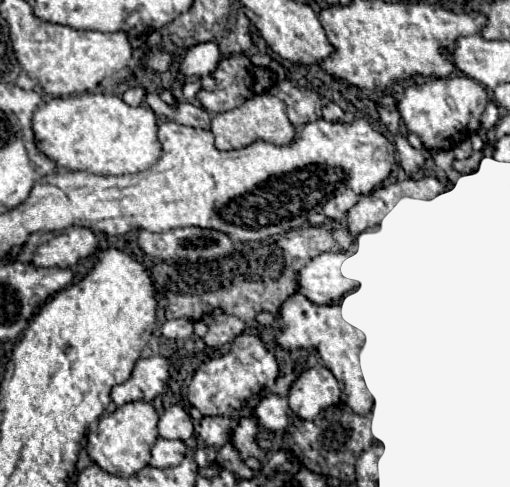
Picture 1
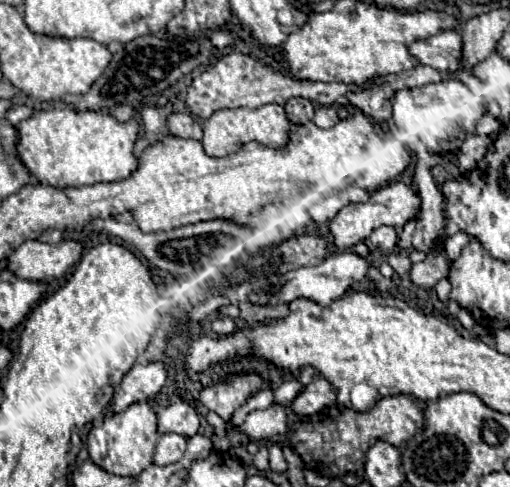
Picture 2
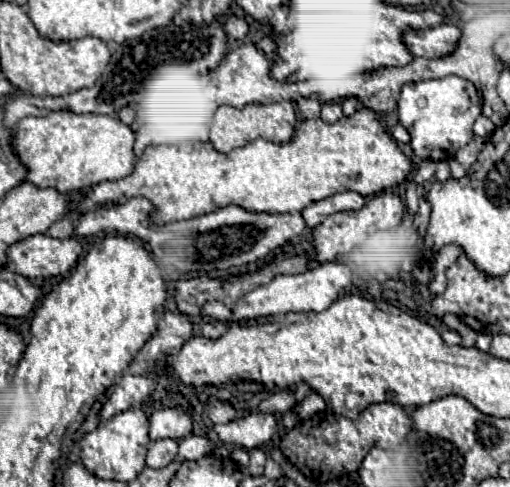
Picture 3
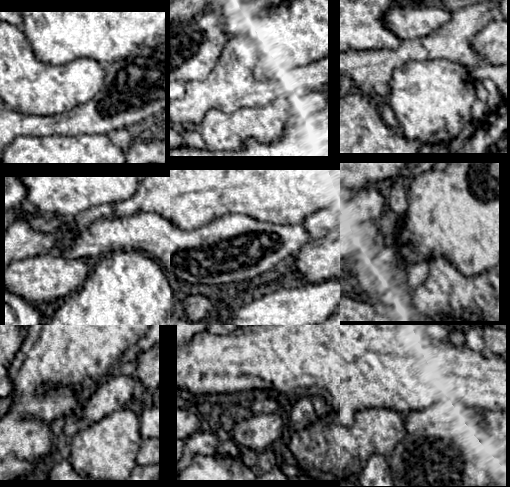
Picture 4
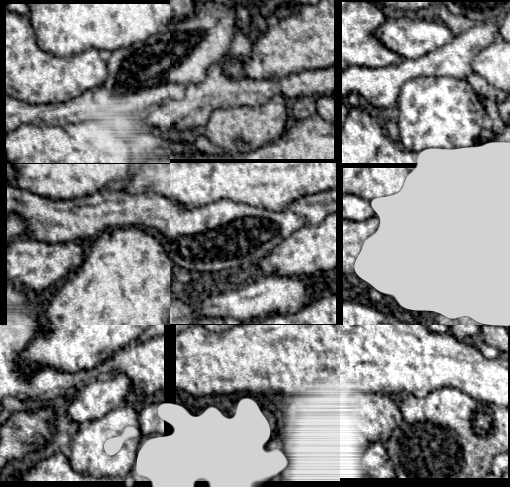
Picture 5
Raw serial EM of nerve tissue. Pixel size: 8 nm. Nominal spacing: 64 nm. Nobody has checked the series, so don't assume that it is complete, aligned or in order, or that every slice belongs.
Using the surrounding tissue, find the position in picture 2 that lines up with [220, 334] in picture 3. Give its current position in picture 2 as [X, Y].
[226, 330]

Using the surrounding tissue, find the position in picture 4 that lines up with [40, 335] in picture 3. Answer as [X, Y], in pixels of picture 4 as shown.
[32, 333]

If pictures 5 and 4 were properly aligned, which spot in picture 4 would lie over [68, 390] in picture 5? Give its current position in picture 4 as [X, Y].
[67, 395]

